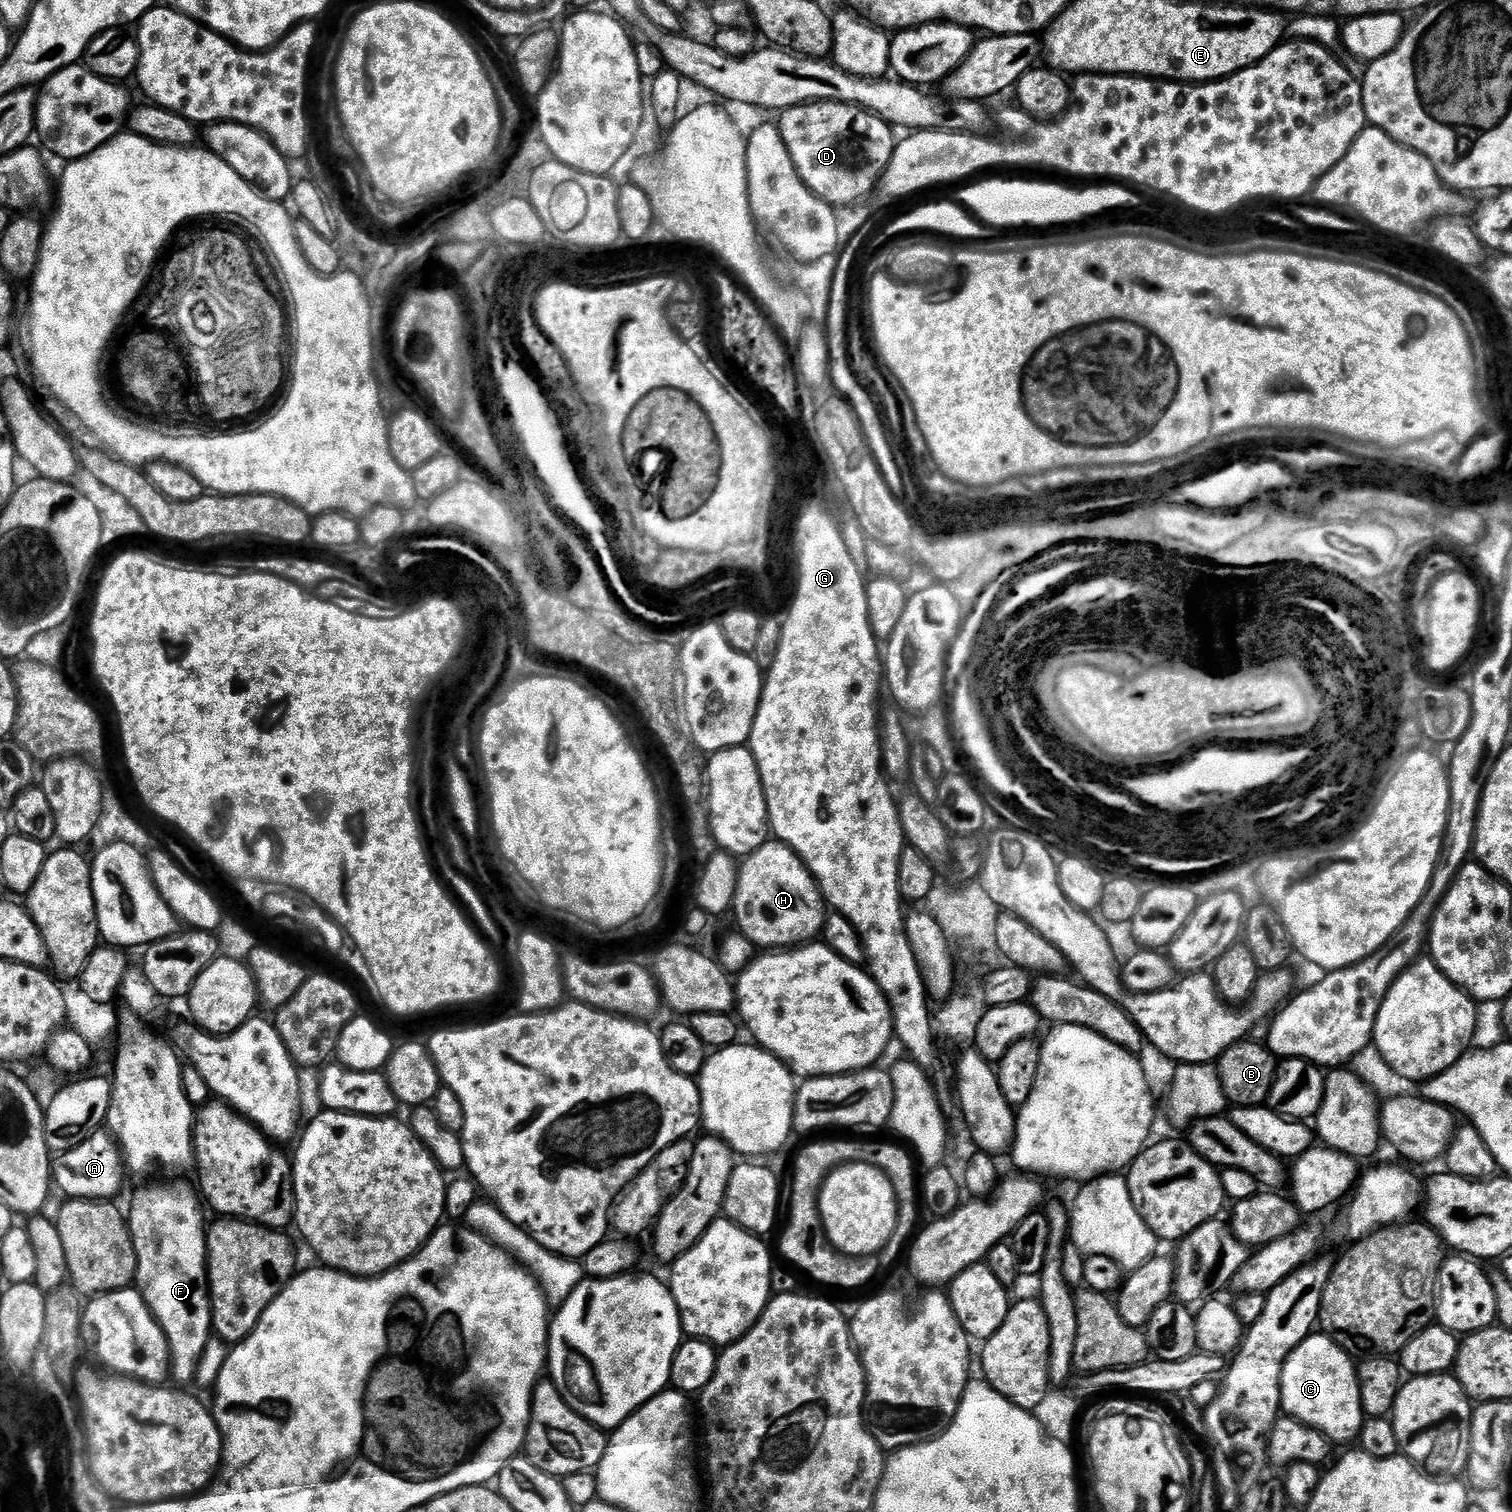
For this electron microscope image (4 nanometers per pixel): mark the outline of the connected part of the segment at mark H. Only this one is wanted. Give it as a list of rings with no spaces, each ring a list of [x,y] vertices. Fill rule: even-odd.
[[[779,842],[763,844],[757,852],[743,861],[740,885],[736,888],[734,917],[740,923],[739,935],[744,936],[760,950],[791,950],[815,941],[823,933],[826,921],[826,901],[820,885],[816,883],[804,861],[793,848]]]

